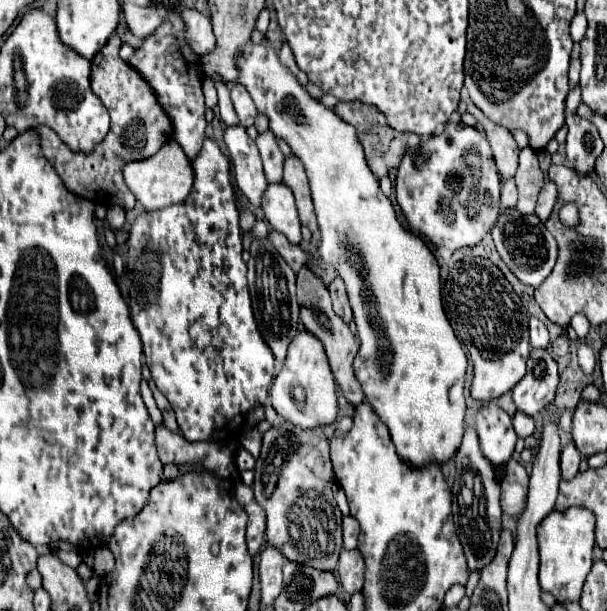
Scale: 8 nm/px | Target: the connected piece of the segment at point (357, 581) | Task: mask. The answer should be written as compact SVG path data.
M343 550L341 552L341 558L337 562L337 574L339 574L339 582L341 586L349 592L349 594L355 594L355 592L361 592L363 588L363 560L361 560L361 554L359 550Z

